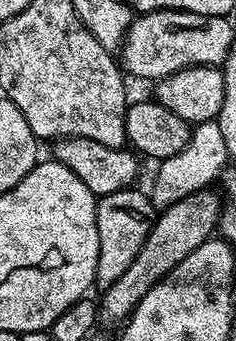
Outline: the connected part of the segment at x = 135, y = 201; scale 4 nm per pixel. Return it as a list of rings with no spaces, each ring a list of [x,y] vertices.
[[[129,188],[110,192],[110,196],[99,199],[96,204],[96,223],[98,224],[98,268],[95,285],[103,288],[114,284],[126,268],[134,261],[134,256],[142,252],[142,244],[146,244],[146,236],[150,236],[152,225],[156,223],[158,210],[152,199],[143,190]]]

